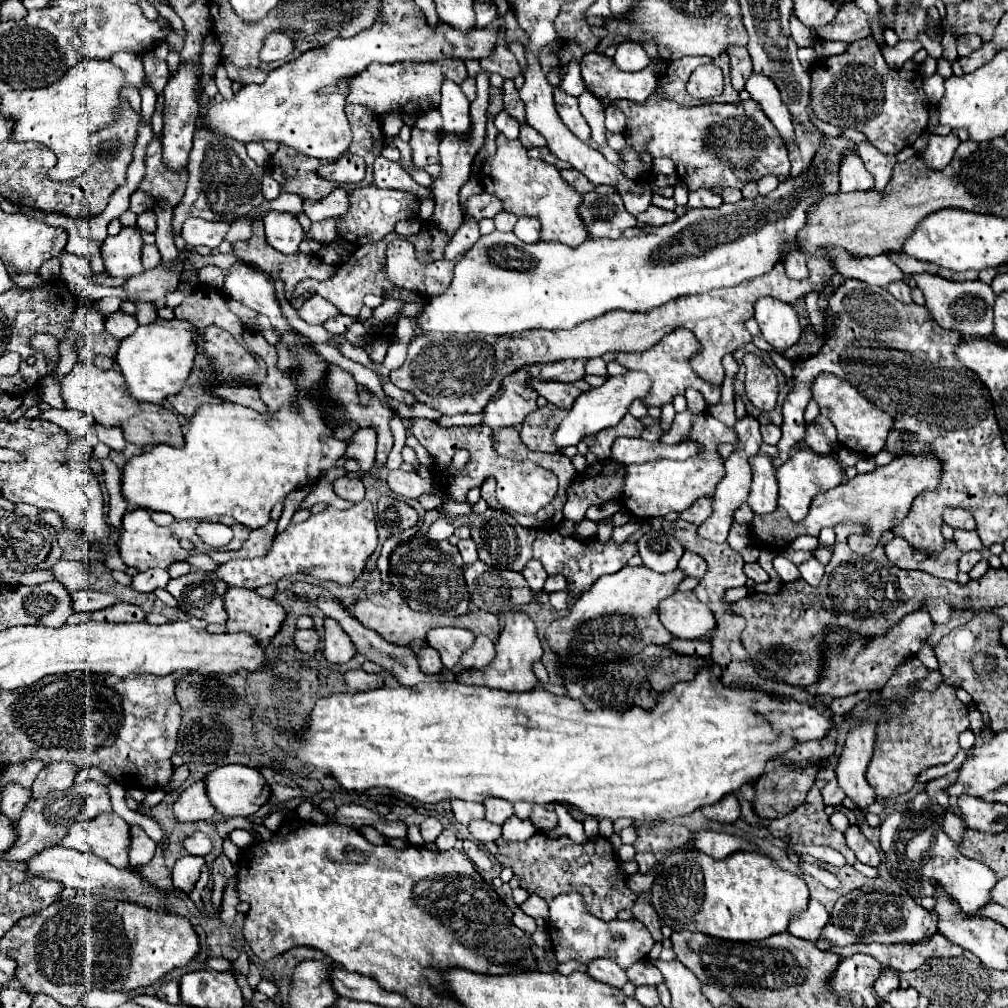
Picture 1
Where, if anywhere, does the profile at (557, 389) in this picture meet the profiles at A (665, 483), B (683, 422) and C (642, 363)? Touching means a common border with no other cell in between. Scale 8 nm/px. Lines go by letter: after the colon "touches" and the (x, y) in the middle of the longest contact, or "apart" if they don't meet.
A: apart
B: apart
C: apart

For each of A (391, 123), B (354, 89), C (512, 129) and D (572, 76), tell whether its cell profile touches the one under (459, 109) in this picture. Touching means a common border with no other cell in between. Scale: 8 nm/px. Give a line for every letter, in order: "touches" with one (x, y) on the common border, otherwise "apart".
A: apart
B: touches (441, 87)
C: apart
D: apart

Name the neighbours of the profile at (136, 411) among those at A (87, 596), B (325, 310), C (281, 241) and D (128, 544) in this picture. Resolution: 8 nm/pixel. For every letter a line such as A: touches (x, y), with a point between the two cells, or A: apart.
A: apart
B: apart
C: apart
D: apart

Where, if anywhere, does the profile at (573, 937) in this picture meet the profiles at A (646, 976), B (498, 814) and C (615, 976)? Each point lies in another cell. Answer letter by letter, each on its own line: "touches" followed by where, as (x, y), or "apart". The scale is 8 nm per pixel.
A: touches (635, 963)
B: apart
C: touches (610, 959)

